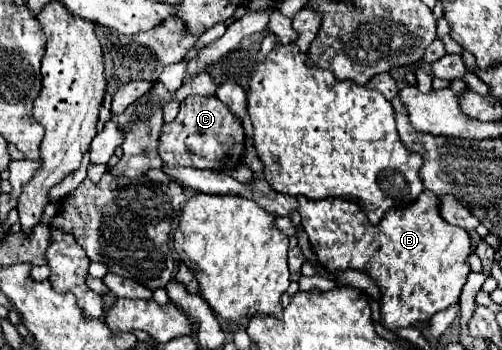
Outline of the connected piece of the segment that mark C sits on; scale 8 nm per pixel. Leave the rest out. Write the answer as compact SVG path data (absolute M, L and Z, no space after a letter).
M188 96L180 104L176 120L162 126L158 154L170 166L230 170L242 160L244 128L216 96Z

